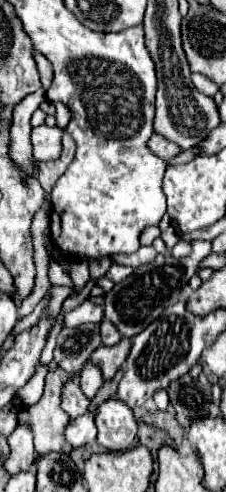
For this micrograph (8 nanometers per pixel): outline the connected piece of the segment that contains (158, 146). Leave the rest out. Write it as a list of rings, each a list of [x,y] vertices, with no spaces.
[[[153,134],[153,136],[149,138],[147,146],[149,146],[149,150],[153,150],[153,154],[157,154],[157,156],[159,156],[161,160],[165,160],[165,162],[171,160],[171,158],[175,158],[175,156],[181,152],[181,148],[179,148],[177,144],[161,138],[159,134]]]

